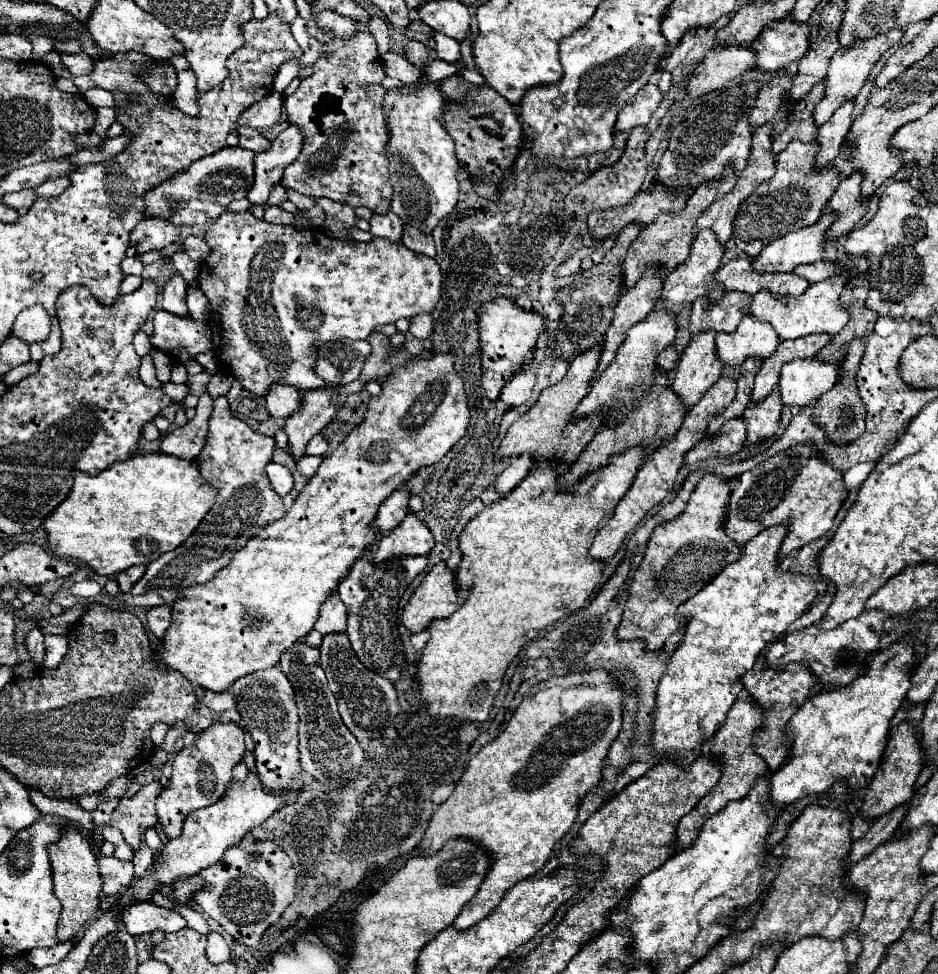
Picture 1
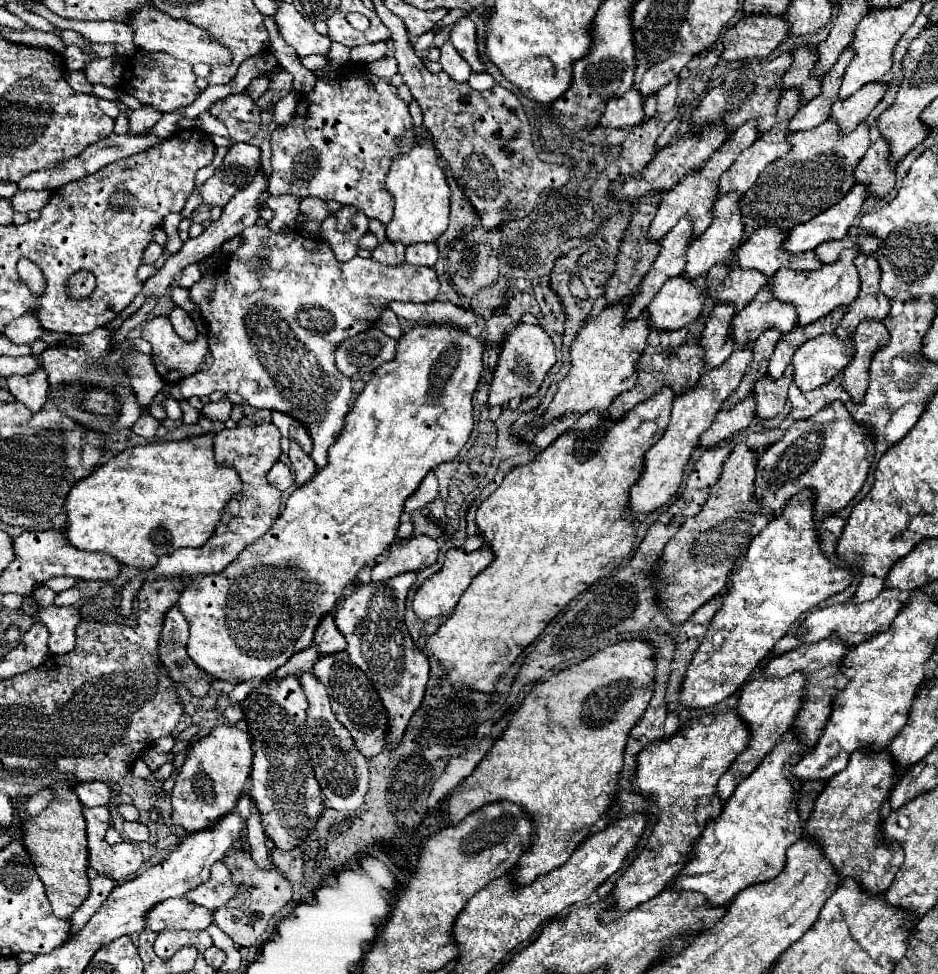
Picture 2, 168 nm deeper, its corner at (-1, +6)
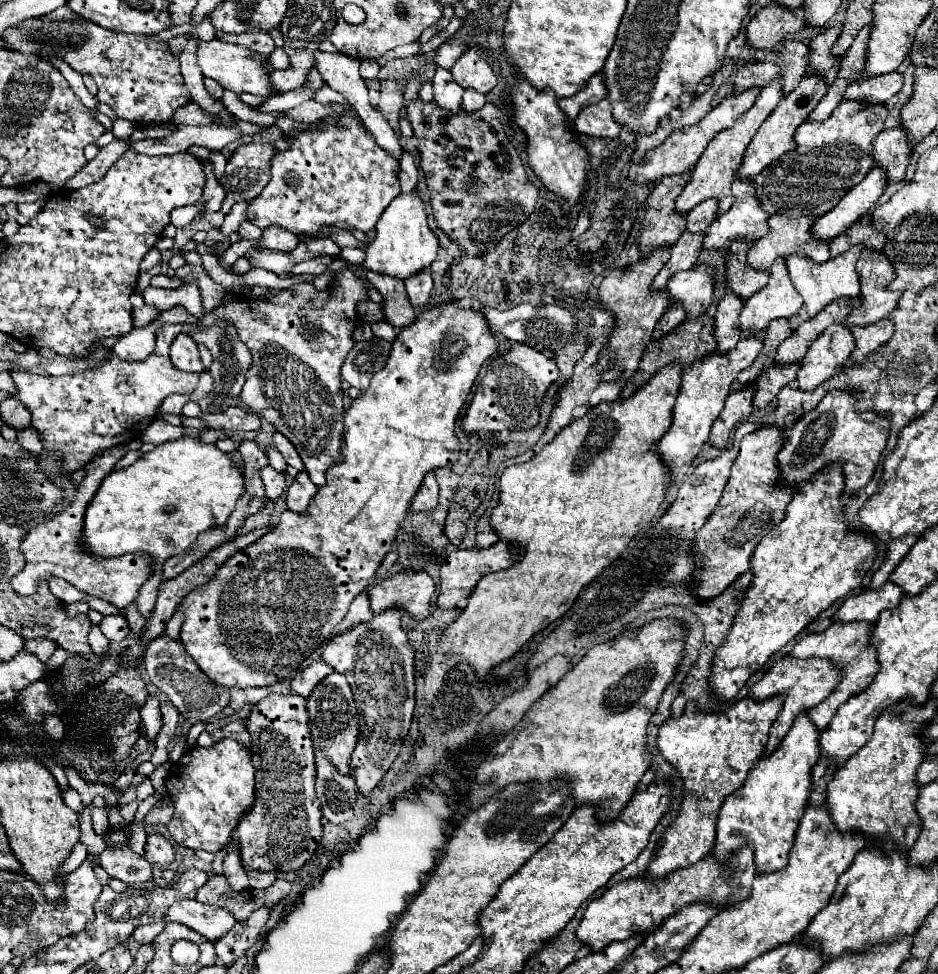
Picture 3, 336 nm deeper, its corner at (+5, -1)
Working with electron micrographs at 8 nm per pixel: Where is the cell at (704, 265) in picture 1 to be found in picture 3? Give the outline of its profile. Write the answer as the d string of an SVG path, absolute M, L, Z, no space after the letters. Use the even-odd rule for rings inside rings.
M736 178L732 182L732 192L732 208L716 222L712 222L704 232L704 250L720 250L728 240L762 238L768 234L768 216L760 212L760 204L752 190L752 182Z

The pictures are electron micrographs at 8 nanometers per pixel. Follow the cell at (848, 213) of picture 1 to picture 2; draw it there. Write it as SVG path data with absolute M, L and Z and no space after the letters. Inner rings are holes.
M880 137L870 145L862 161L854 171L856 183L866 183L870 197L884 197L896 185L896 165L890 165L890 145L886 137Z

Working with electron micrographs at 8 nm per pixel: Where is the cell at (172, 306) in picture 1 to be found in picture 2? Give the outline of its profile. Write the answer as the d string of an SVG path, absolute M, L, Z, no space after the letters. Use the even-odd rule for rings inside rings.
M174 307L174 311L170 313L170 321L174 325L174 331L184 339L184 341L196 341L198 337L198 331L196 331L196 325L194 321L190 319L190 315L186 311L182 311L180 307Z

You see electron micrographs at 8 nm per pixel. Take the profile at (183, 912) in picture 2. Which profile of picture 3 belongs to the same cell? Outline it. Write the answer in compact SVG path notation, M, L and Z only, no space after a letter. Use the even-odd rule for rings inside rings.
M180 900L172 904L164 914L164 922L184 924L208 938L210 942L216 942L224 932L228 932L236 924L230 912L208 908L206 904L200 904L196 900Z

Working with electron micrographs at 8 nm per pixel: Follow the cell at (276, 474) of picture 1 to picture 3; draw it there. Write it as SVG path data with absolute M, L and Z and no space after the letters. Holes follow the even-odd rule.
M264 466L264 468L260 470L260 478L262 478L262 482L264 482L264 490L266 490L266 496L268 496L270 500L276 500L276 498L282 496L282 492L286 490L286 478L284 478L284 474L276 472L276 470L270 468L270 466Z

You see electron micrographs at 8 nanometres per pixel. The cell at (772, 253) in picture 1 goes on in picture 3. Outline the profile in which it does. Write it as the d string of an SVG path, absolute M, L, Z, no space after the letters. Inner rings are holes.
M874 166L868 176L864 178L864 184L858 184L828 216L820 216L820 220L814 220L812 224L812 240L832 240L840 236L844 230L848 230L852 224L856 224L868 210L878 202L886 188L884 170Z

